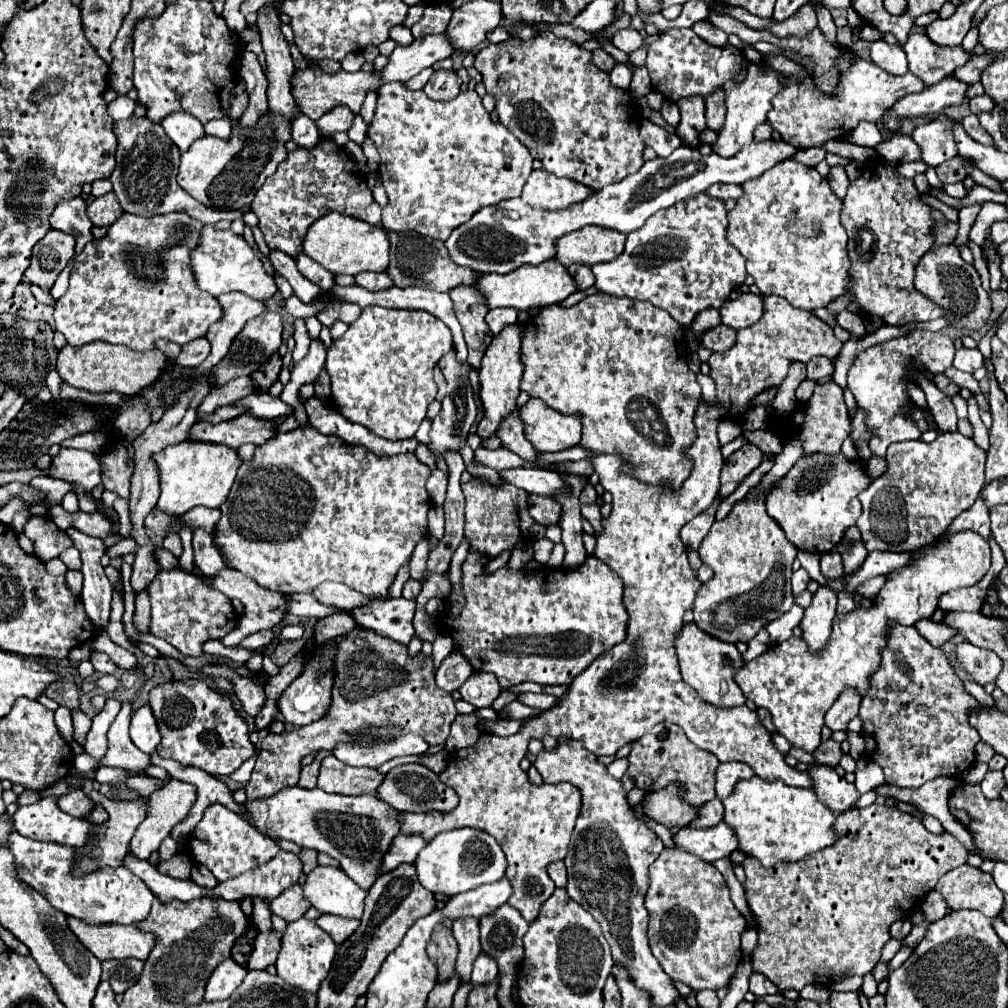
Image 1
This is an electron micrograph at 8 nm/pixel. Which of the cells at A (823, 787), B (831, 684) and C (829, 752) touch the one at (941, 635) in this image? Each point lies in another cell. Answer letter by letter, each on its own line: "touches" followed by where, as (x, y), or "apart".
A: apart
B: touches (921, 619)
C: apart

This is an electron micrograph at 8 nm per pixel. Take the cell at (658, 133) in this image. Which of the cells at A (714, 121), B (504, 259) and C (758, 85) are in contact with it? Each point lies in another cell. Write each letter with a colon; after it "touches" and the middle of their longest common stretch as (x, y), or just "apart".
A: apart
B: touches (669, 153)
C: apart

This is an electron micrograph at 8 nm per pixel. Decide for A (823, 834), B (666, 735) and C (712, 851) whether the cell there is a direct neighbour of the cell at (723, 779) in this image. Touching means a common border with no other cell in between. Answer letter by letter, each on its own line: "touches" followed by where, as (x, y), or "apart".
A: touches (735, 785)
B: touches (714, 780)
C: apart

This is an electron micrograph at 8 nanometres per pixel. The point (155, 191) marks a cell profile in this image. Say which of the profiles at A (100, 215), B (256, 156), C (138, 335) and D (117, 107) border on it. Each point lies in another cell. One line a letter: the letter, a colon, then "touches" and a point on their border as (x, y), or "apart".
A: touches (118, 201)
B: touches (198, 200)
C: touches (165, 214)
D: touches (124, 119)

